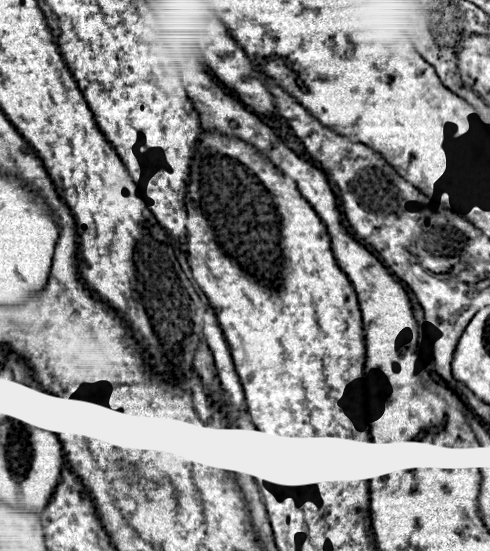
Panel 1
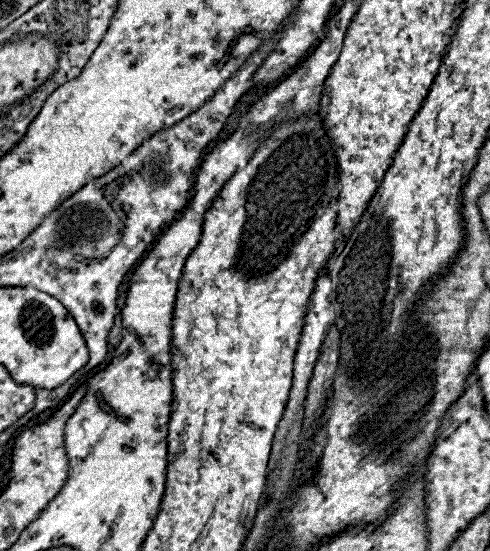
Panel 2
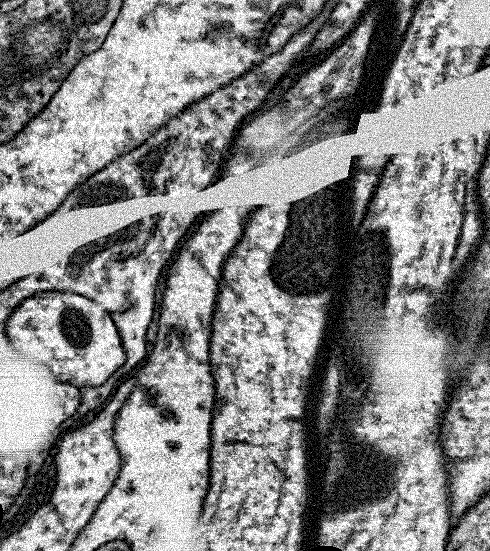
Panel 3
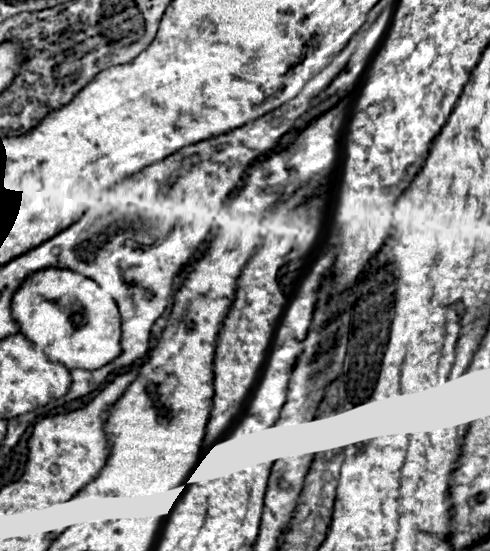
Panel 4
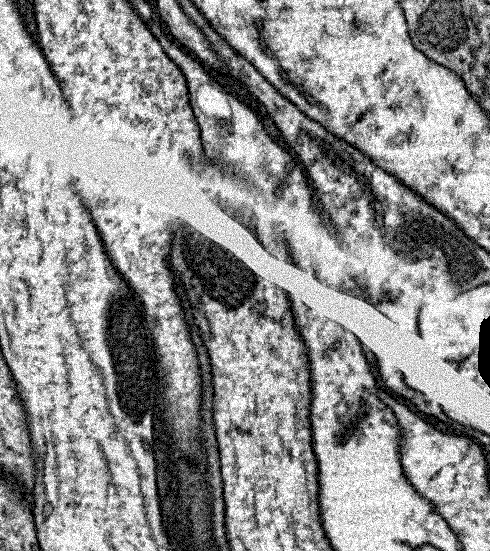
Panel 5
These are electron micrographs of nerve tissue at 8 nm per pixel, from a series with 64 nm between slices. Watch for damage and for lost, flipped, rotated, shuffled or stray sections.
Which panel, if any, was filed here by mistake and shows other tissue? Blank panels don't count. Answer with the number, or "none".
none

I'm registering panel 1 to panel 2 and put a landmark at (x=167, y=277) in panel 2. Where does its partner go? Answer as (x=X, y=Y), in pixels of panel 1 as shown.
(x=368, y=297)

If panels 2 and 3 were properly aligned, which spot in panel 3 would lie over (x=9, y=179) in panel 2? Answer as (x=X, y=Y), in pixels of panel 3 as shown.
(x=32, y=151)

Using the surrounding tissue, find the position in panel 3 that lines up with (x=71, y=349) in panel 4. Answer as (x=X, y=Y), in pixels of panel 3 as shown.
(x=77, y=364)

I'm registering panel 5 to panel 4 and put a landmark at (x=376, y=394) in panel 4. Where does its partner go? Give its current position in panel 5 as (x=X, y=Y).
(x=115, y=405)

